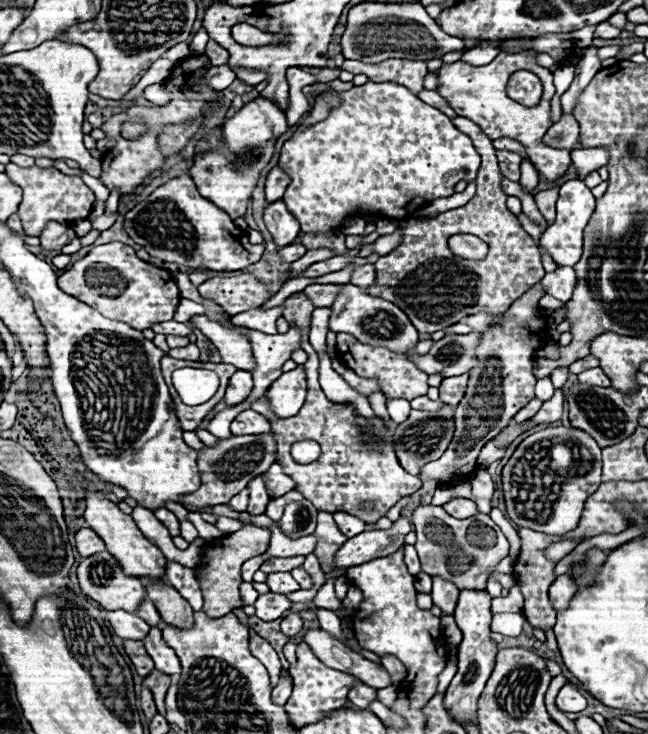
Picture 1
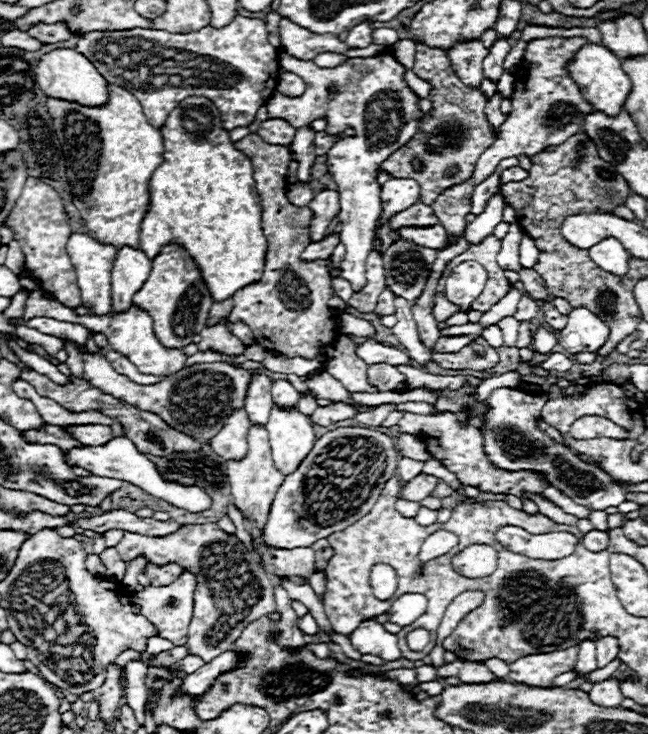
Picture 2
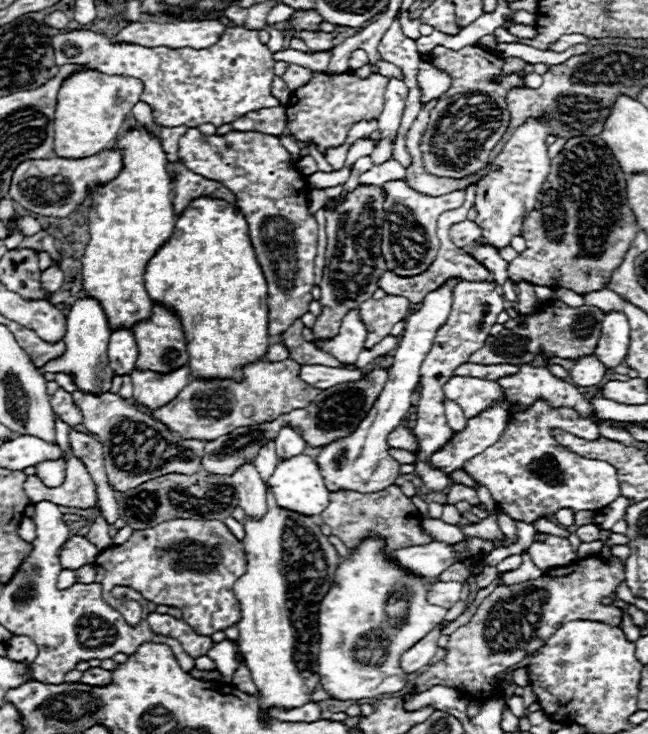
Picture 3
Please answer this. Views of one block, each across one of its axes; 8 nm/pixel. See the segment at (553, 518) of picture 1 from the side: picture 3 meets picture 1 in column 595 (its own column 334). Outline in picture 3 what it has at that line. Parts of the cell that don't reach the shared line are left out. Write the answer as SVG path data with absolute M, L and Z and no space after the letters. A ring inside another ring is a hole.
M450 280L440 290L428 294L424 298L422 308L408 316L406 320L406 330L400 338L400 344L396 348L392 368L388 374L388 382L380 394L380 398L374 402L372 410L366 414L366 418L358 424L358 428L340 440L334 440L326 446L322 446L320 454L316 456L316 462L320 466L320 474L328 486L330 492L340 492L340 490L352 490L360 494L374 494L390 484L400 476L400 464L390 456L390 446L388 446L388 434L404 422L404 418L410 414L412 408L412 394L420 382L420 364L426 358L432 338L436 330L444 324L450 312L450 298L452 290L458 280Z

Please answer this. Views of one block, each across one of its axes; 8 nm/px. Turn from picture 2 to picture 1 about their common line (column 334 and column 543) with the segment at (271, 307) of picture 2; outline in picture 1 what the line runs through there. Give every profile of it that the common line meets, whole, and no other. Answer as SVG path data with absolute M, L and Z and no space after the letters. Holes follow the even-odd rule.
M540 284L532 286L502 314L502 322L498 326L492 326L482 334L482 342L476 350L478 366L470 370L468 390L462 402L456 406L454 438L448 450L442 454L442 458L422 466L418 474L422 480L452 482L460 478L464 480L464 476L476 472L478 470L476 458L484 448L484 444L492 440L502 428L506 428L508 422L514 418L514 414L534 398L536 378L532 376L532 358L534 352L544 344L542 340L546 332L546 324L538 308L538 300L542 296L544 292Z

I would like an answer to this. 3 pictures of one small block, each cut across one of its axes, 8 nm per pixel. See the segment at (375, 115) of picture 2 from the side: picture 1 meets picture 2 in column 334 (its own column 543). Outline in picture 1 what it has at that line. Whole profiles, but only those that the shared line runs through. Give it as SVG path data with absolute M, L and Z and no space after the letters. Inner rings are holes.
M522 50L522 52L516 52L516 54L500 52L486 66L472 66L468 62L458 60L458 62L452 62L452 64L444 64L434 74L438 76L438 88L436 90L440 92L440 96L444 96L448 100L448 104L456 110L456 114L476 122L484 130L484 134L488 134L488 138L492 138L492 140L512 138L512 140L520 142L526 150L524 158L528 158L534 164L534 168L538 170L540 180L556 182L566 174L566 170L572 162L570 160L570 150L550 148L542 142L542 134L548 130L548 124L552 124L552 120L550 120L550 102L556 94L556 88L552 84L552 72L548 68L542 68L542 66L536 64L536 52L532 52L532 50ZM516 70L534 72L542 80L544 94L542 94L538 106L532 106L532 108L520 106L518 102L508 98L508 94L506 94L508 78Z

